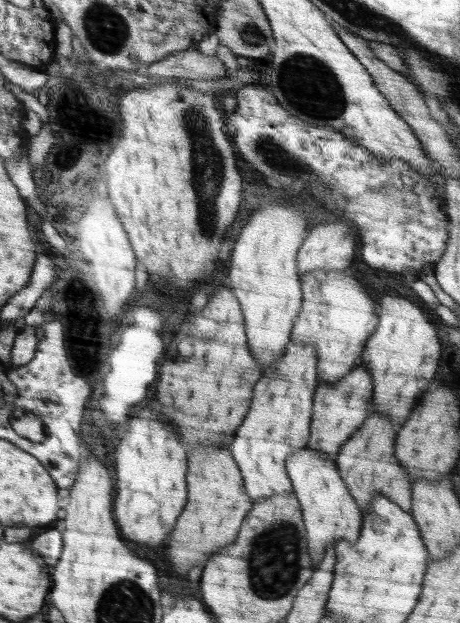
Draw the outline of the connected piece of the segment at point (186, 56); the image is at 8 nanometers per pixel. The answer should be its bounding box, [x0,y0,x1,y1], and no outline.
[147,44,231,83]

